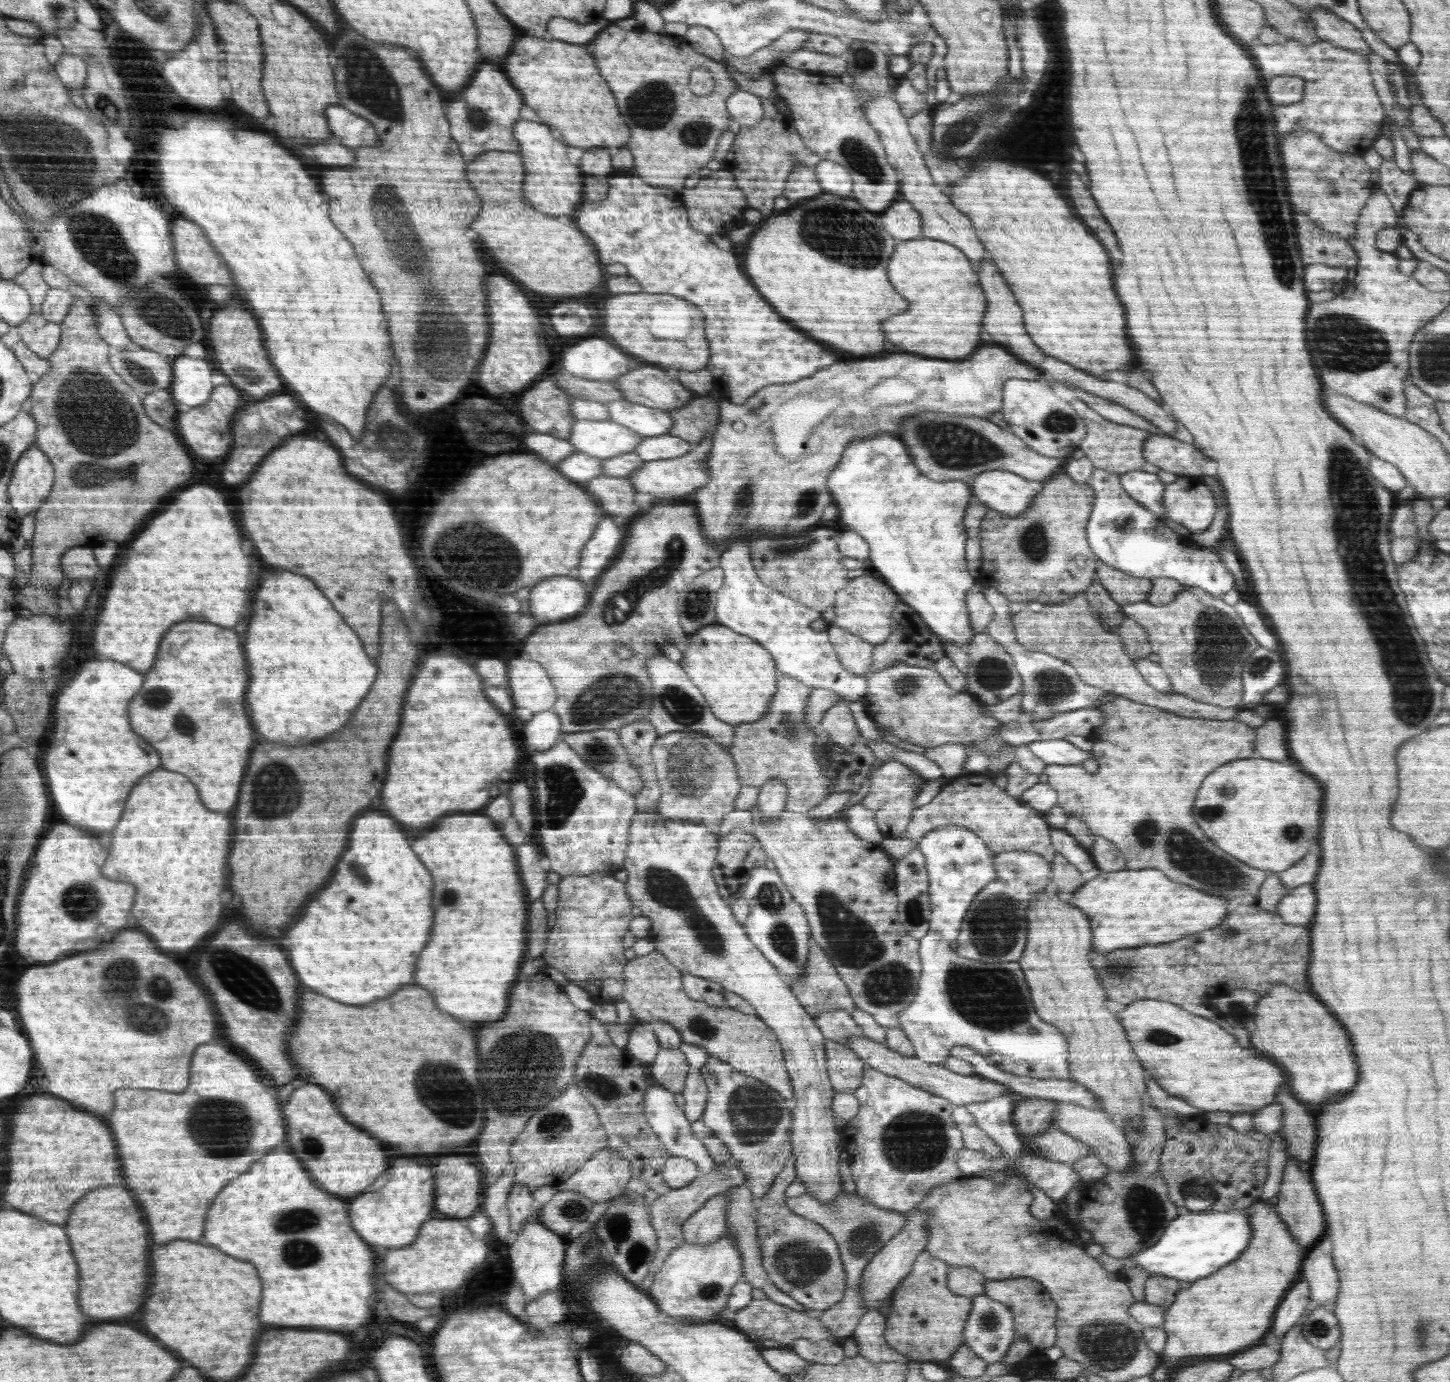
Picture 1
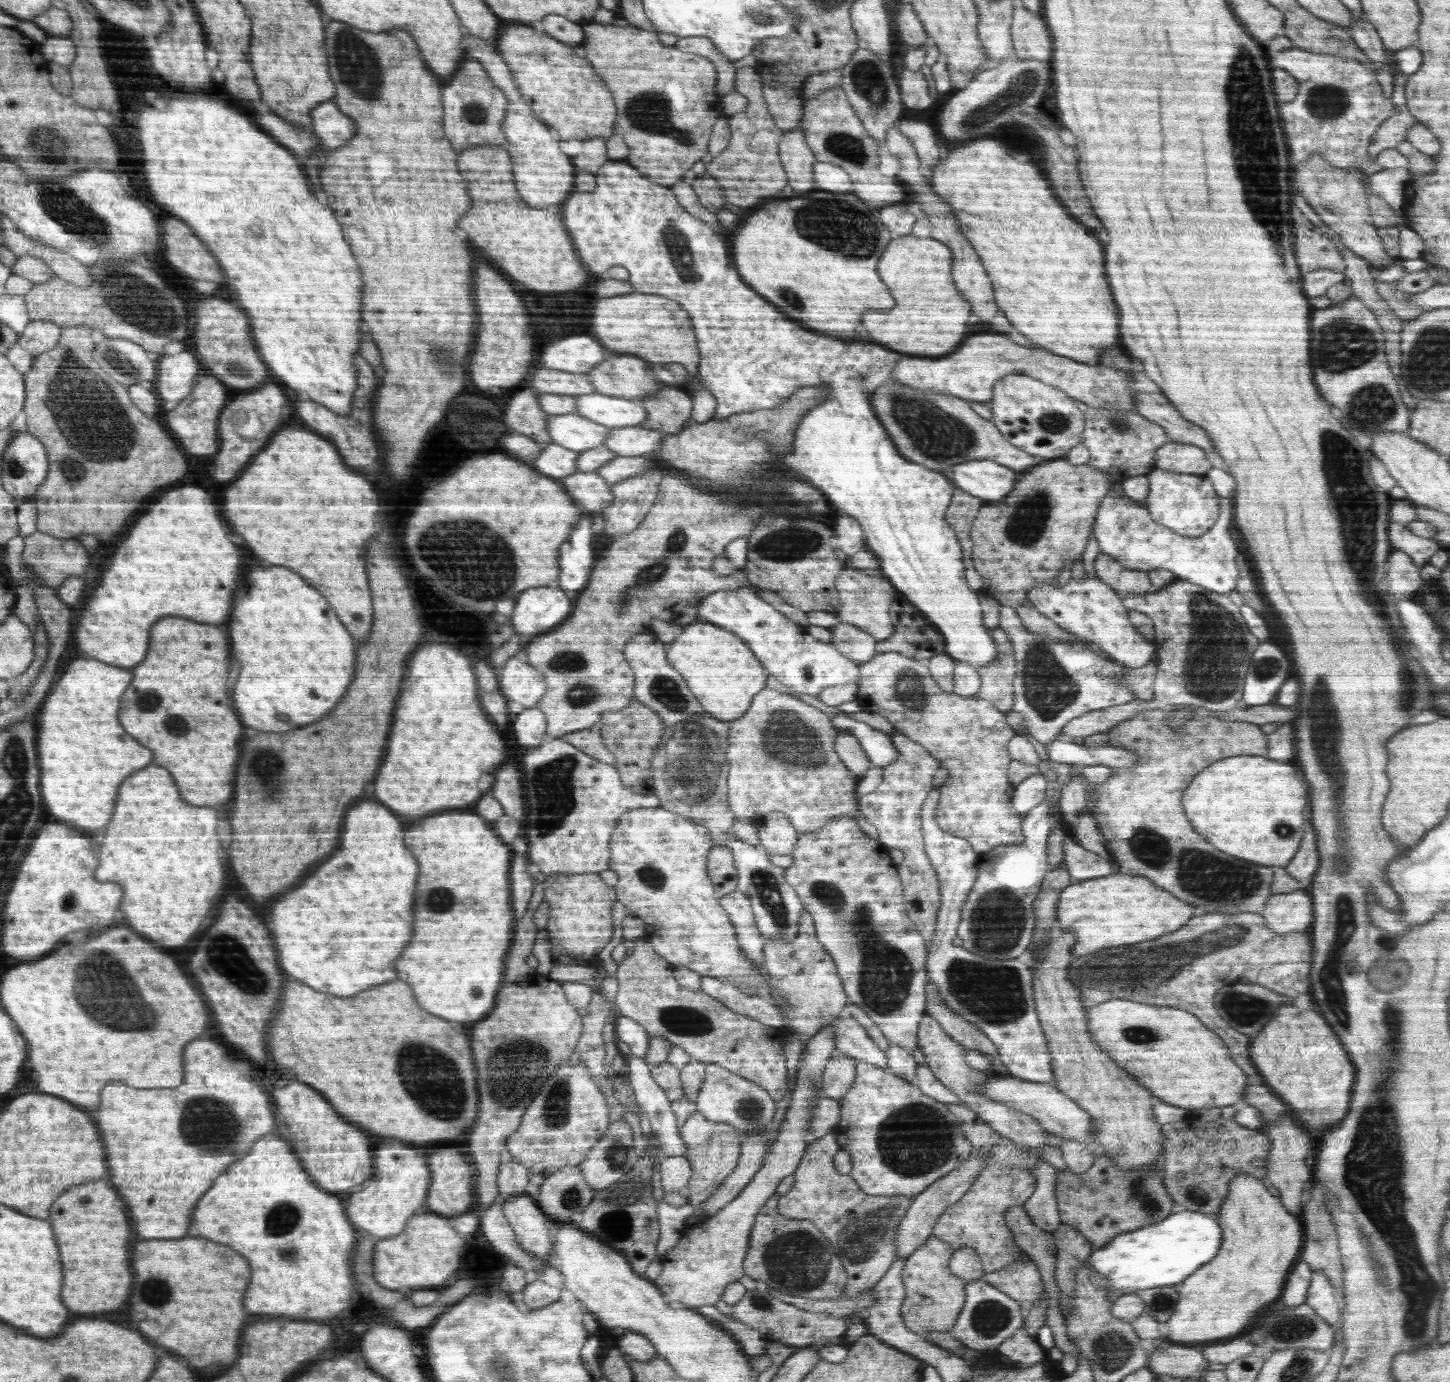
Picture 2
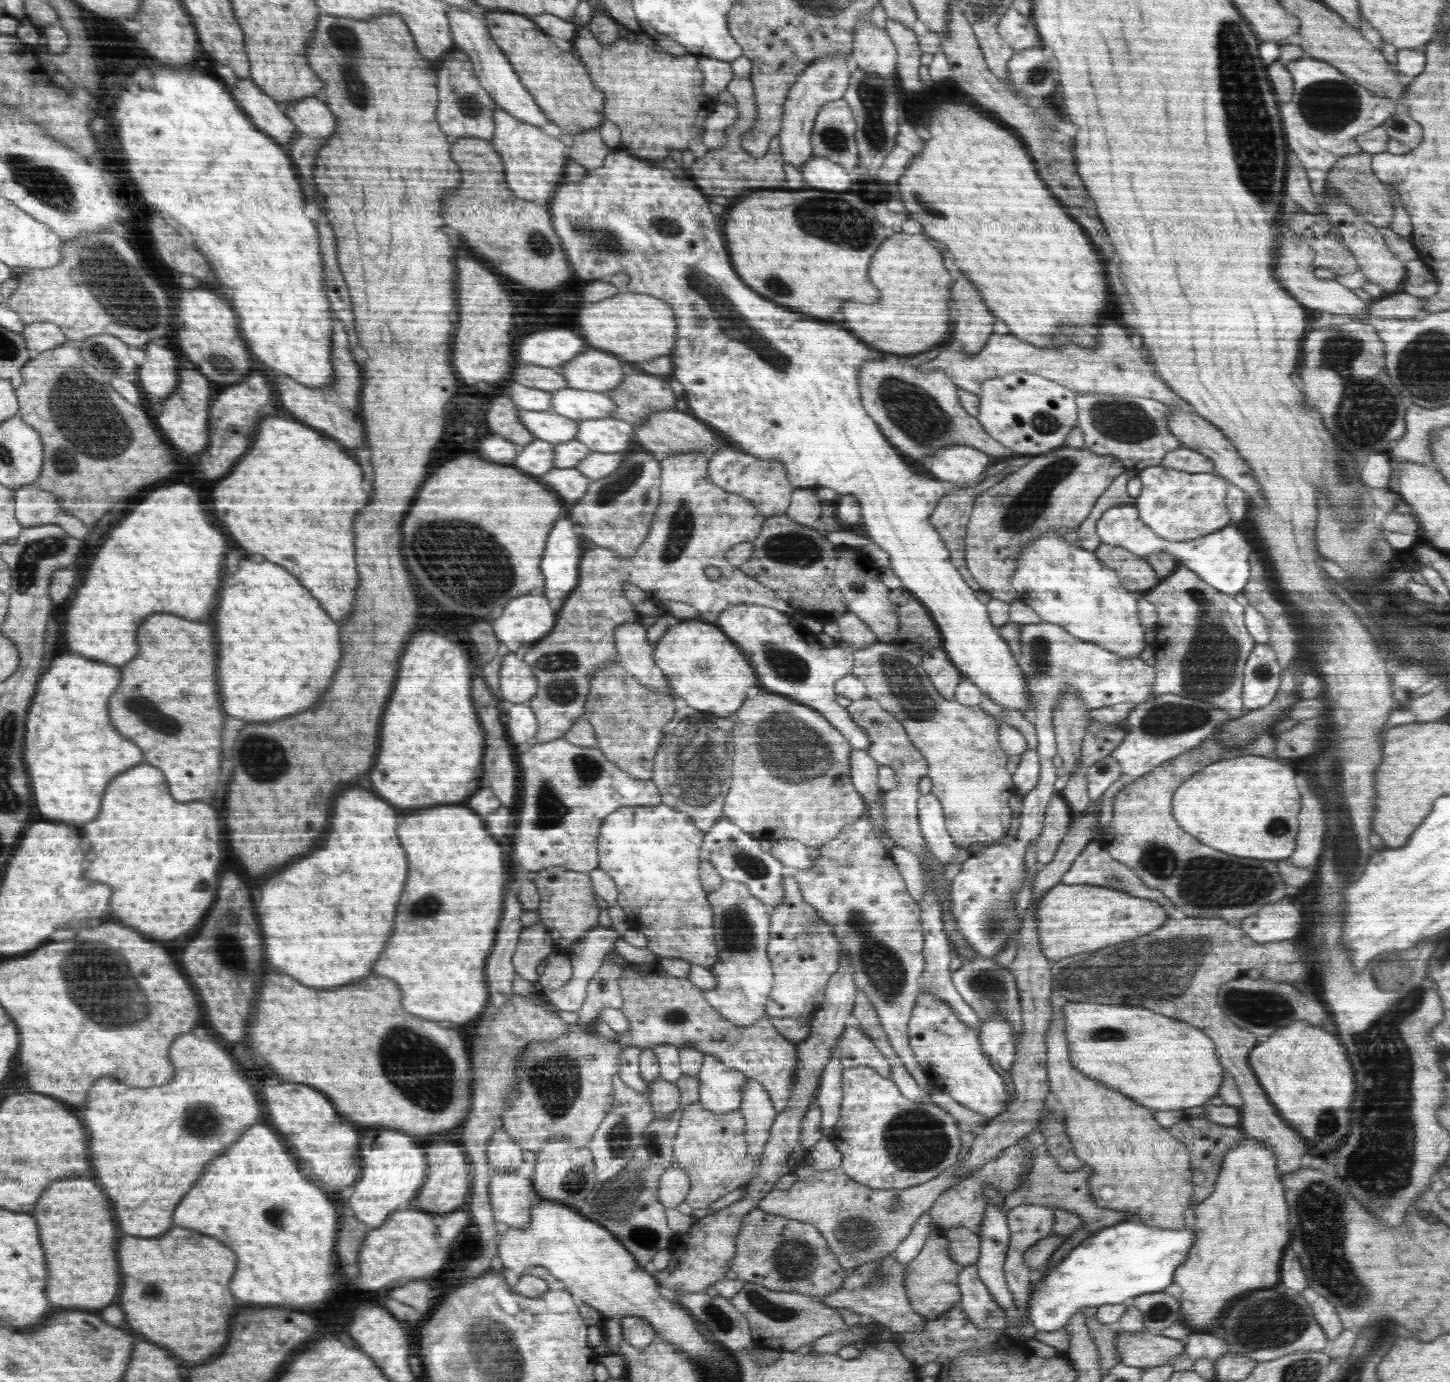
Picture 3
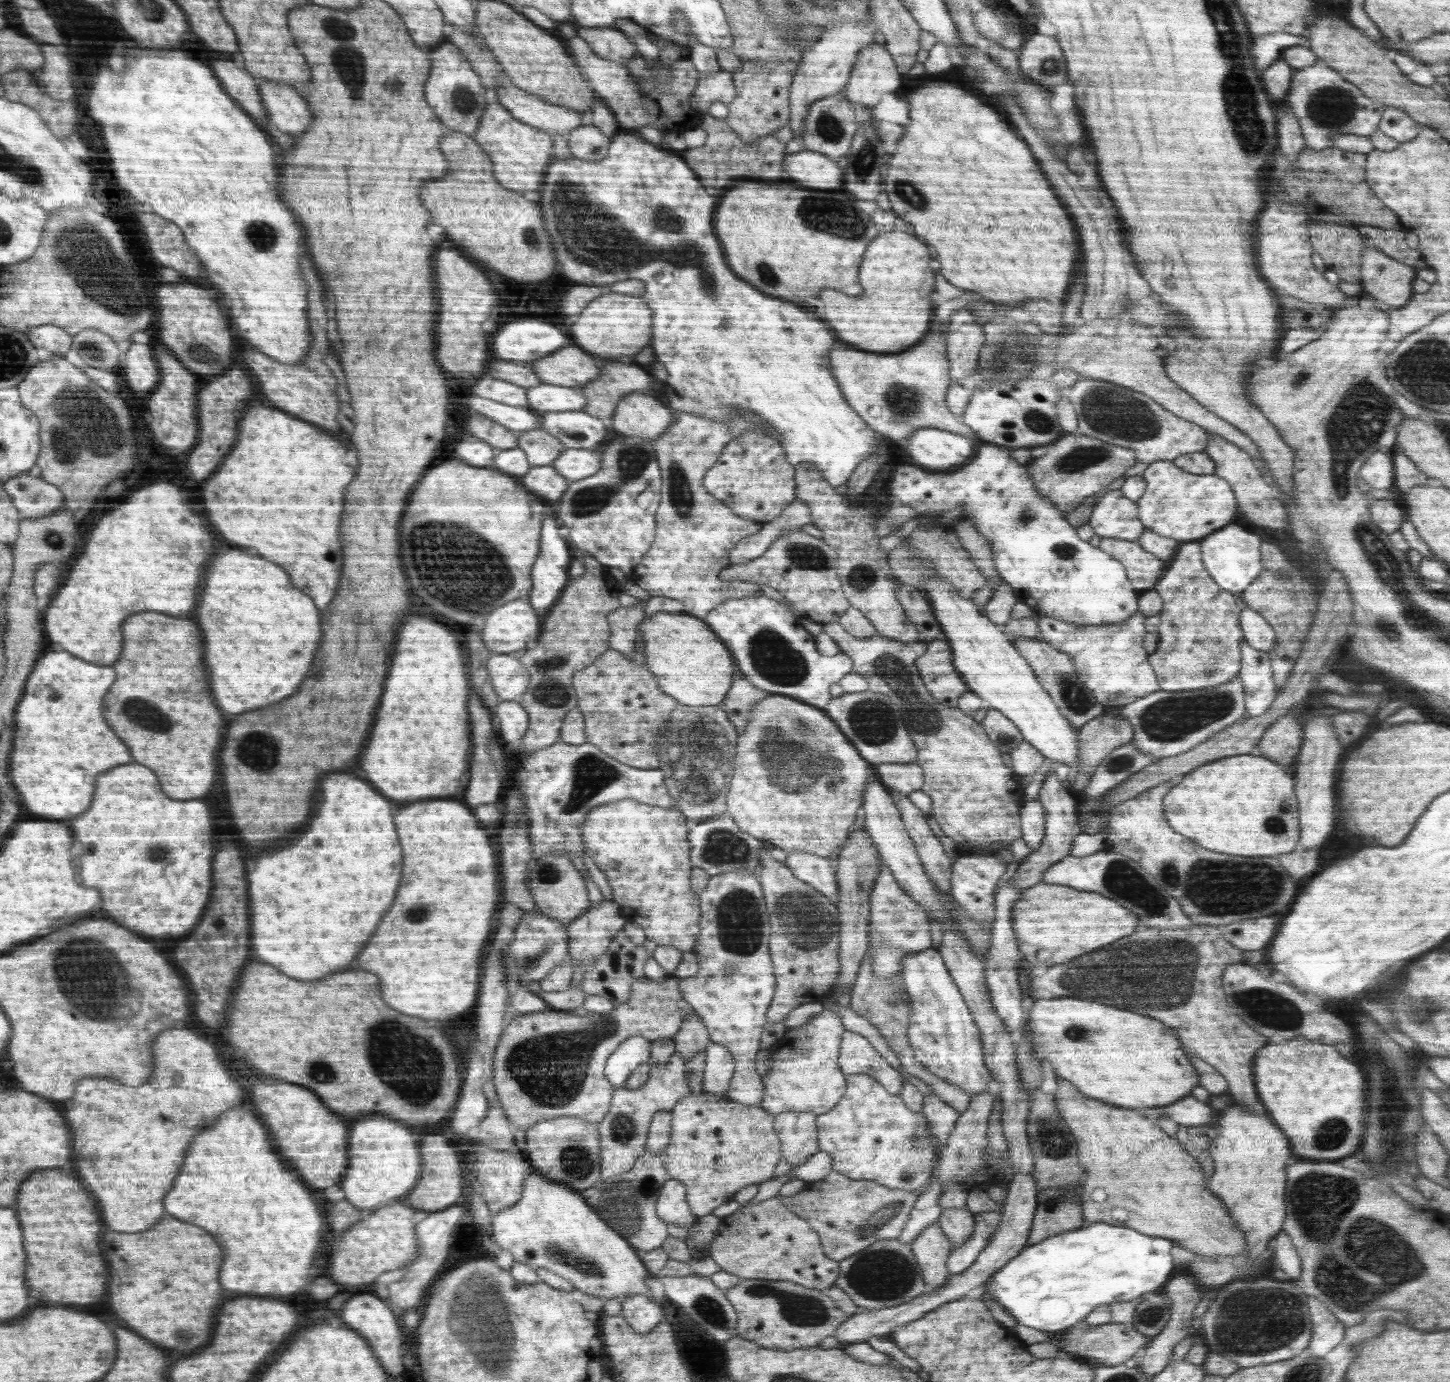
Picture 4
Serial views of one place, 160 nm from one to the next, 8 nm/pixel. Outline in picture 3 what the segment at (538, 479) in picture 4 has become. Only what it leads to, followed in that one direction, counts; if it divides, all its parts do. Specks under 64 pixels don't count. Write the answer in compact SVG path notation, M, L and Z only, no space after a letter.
M554 467L539 477L542 482L552 486L562 498L565 498L570 507L585 495L586 489L590 484L590 480L575 468Z

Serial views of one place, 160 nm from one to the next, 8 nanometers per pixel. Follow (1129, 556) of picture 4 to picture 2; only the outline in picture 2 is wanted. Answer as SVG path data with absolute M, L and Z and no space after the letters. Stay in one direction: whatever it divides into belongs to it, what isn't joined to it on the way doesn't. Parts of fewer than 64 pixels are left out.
M1100 553L1095 560L1095 574L1102 579L1121 599L1128 595L1150 592L1151 582L1147 571L1130 570L1122 566L1114 557Z

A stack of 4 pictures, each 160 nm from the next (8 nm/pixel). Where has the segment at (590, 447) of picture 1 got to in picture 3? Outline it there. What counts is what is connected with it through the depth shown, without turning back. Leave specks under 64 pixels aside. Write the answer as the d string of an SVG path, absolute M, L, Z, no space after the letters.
M517 410L519 422L529 430L536 439L554 444L575 439L577 421L550 411Z

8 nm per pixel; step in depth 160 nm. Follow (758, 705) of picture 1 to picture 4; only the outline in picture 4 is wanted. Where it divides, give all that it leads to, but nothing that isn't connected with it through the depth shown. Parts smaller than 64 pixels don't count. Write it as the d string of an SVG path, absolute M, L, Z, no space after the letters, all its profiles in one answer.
M658 611L651 617L644 617L637 624L637 631L644 640L645 666L653 673L662 691L677 699L682 705L688 706L721 706L725 694L732 688L732 674L736 670L730 652L724 642L718 640L712 627L703 619L689 615L686 612L668 613Z

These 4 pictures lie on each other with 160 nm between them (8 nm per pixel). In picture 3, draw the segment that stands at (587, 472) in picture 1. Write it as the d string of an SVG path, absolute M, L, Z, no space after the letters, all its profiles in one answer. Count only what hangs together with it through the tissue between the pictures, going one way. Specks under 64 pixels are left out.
M534 439L530 444L527 444L518 456L514 458L510 465L517 467L526 475L539 477L552 470L554 458L554 443L546 442L545 440Z

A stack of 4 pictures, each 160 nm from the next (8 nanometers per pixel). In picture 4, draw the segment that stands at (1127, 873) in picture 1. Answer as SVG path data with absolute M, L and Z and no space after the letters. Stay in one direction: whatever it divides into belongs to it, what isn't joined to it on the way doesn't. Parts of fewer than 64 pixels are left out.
M1040 882L1022 891L1020 898L1012 907L1011 923L1021 956L1039 971L1101 949L1140 928L1137 914L1097 892Z

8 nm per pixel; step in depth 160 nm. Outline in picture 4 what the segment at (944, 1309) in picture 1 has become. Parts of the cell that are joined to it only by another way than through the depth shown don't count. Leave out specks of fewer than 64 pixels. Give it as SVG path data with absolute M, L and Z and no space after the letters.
M936 1221L924 1228L924 1232L920 1232L911 1244L916 1264L927 1284L927 1291L944 1288L951 1277L947 1265L954 1246L952 1240L942 1232Z

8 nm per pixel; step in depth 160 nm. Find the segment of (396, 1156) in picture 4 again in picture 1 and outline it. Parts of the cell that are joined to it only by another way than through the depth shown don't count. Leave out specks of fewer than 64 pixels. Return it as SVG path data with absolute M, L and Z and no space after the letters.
M396 1158L390 1166L390 1180L372 1196L360 1195L350 1202L350 1219L354 1230L371 1245L400 1248L417 1240L418 1228L430 1219L434 1210L434 1182L432 1170L408 1158Z

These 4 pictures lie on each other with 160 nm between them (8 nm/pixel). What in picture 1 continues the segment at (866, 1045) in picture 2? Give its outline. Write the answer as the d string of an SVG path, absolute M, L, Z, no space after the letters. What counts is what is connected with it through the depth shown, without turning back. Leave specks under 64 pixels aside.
M851 1011L822 1012L813 1018L816 1018L817 1026L822 1029L827 1041L844 1045L850 1036L863 1036L862 1027L851 1017Z

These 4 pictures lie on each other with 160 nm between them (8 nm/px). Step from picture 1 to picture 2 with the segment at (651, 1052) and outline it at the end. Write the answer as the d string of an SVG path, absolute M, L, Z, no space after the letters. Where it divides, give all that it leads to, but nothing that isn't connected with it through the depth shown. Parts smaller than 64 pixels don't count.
M618 1014L615 1020L615 1036L618 1041L626 1042L630 1047L630 1052L645 1060L650 1050L650 1038L644 1026L635 1020L622 1014Z

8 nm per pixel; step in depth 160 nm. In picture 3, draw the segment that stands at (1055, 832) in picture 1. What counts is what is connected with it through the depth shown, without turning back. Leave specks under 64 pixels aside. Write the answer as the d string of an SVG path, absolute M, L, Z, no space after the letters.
M1094 839L1088 842L1088 845L1080 852L1080 855L1073 861L1068 867L1068 870L1062 875L1061 882L1064 884L1093 884L1094 886L1106 886L1121 890L1122 892L1128 892L1128 894L1134 894L1138 898L1146 898L1146 900L1152 900L1152 902L1158 902L1164 906L1167 916L1170 919L1174 919L1174 907L1166 896L1162 896L1158 890L1152 890L1144 884L1144 881L1138 878L1138 875L1134 874L1125 864L1118 862L1107 853L1105 849L1099 844L1098 839Z

